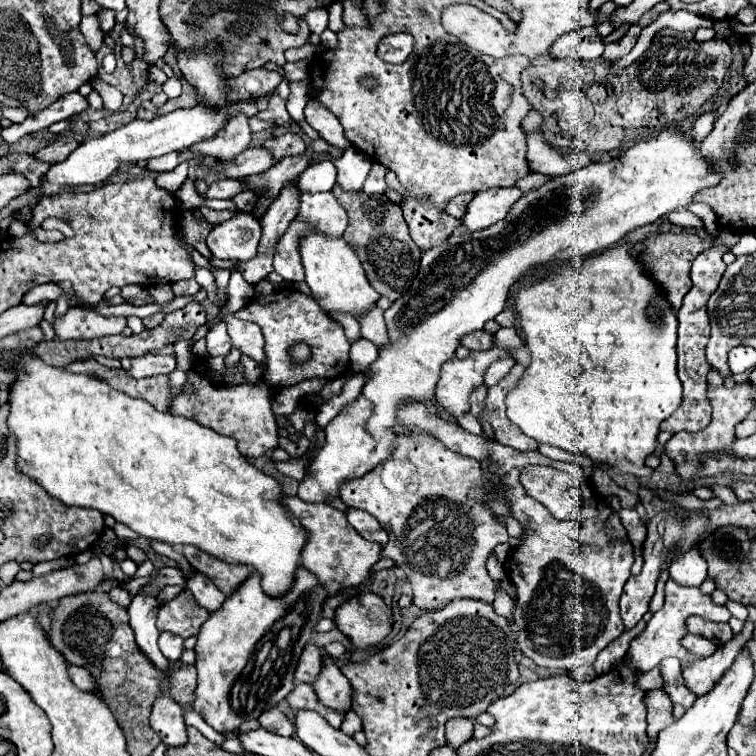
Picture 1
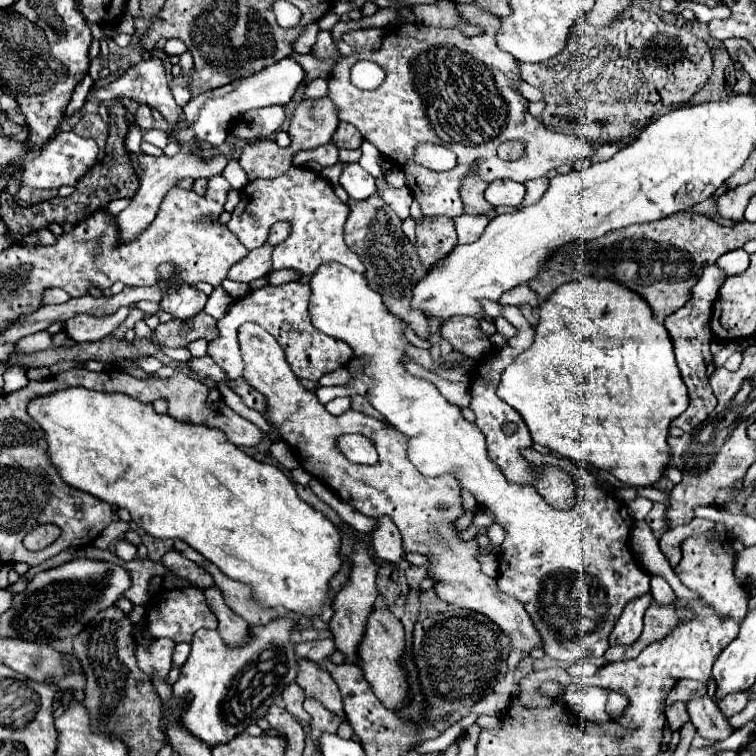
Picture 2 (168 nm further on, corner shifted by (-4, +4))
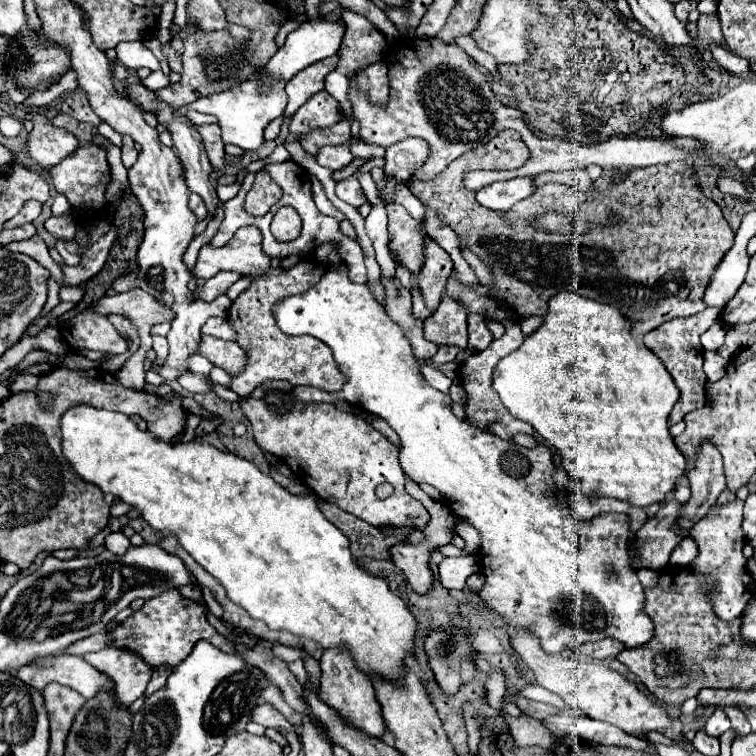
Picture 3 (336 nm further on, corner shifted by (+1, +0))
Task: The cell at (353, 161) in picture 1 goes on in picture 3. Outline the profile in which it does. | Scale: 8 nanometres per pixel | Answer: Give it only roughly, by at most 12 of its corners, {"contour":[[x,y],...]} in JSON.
{"contour":[[354,176],[336,184],[336,196],[358,208],[366,202]]}

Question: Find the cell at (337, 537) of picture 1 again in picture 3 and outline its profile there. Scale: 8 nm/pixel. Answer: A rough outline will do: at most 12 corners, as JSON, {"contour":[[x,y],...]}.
{"contour":[[350,654],[320,658],[318,698],[350,728],[382,738],[374,684]]}

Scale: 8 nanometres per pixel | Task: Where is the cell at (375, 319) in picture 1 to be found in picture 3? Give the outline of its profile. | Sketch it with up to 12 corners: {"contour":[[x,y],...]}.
{"contour":[[422,366],[422,376],[432,388],[448,394],[452,380],[432,366]]}

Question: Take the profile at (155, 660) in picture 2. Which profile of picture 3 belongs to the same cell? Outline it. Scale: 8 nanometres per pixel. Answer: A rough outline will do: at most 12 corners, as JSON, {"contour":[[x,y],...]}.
{"contour":[[126,650],[82,658],[116,680],[114,702],[138,700],[152,668]]}

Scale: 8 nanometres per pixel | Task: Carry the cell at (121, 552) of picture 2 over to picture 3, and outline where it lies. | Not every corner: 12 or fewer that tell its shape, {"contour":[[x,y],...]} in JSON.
{"contour":[[122,532],[108,534],[104,544],[110,552],[122,554],[130,548]]}

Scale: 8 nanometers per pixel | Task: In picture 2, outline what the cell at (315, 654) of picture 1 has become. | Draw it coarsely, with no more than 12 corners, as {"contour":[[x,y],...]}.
{"contour":[[301,658],[295,682],[307,696],[345,716],[341,692],[325,668]]}

